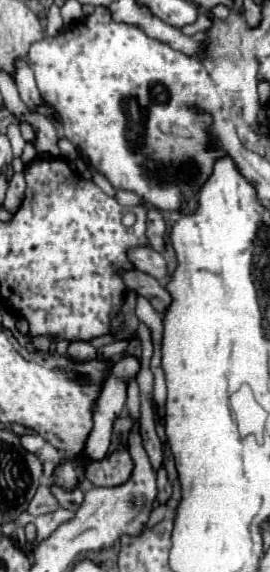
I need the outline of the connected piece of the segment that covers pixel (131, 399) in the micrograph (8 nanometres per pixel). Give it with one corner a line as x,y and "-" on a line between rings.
135,379
127,381
127,413
137,421
139,419
139,387

